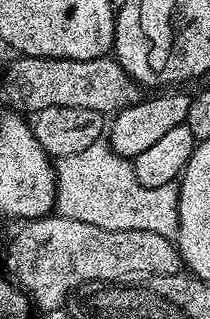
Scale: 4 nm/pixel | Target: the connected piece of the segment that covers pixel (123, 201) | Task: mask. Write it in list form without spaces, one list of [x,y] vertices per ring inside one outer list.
[[[103,141],[90,144],[90,148],[82,148],[82,152],[74,152],[74,156],[66,156],[55,163],[56,168],[56,205],[55,213],[62,218],[77,218],[86,224],[98,224],[98,228],[107,230],[137,230],[138,232],[156,232],[158,236],[175,239],[180,233],[180,187],[173,184],[162,188],[146,188],[138,184],[132,171],[129,159],[118,156],[112,147]]]

